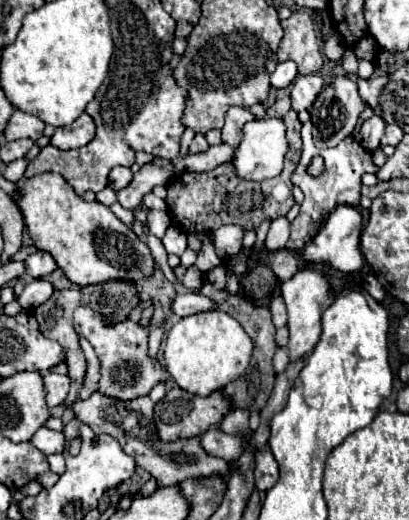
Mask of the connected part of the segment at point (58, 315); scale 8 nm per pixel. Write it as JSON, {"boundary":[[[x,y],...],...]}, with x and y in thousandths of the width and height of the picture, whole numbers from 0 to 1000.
{"boundary":[[[159,556],[134,560],[125,575],[95,587],[81,598],[81,610],[95,621],[95,637],[139,656],[159,675],[159,698],[169,710],[169,729],[183,737],[203,737],[208,721],[208,690],[193,667],[193,644],[178,633],[178,598],[198,587],[198,560]]]}

